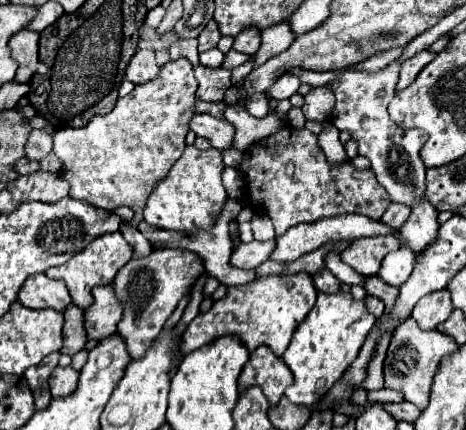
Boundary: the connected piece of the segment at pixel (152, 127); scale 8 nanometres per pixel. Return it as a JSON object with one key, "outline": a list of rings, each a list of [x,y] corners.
{"outline":[[[187,58],[171,60],[161,66],[161,72],[155,80],[135,86],[127,96],[119,98],[109,114],[93,118],[85,128],[55,132],[53,152],[61,160],[61,174],[69,184],[69,196],[85,200],[95,208],[115,210],[119,206],[127,206],[135,214],[141,214],[155,182],[159,182],[161,176],[165,178],[175,160],[183,154],[189,120],[195,114],[195,92],[197,80],[193,76],[191,62]]]}

